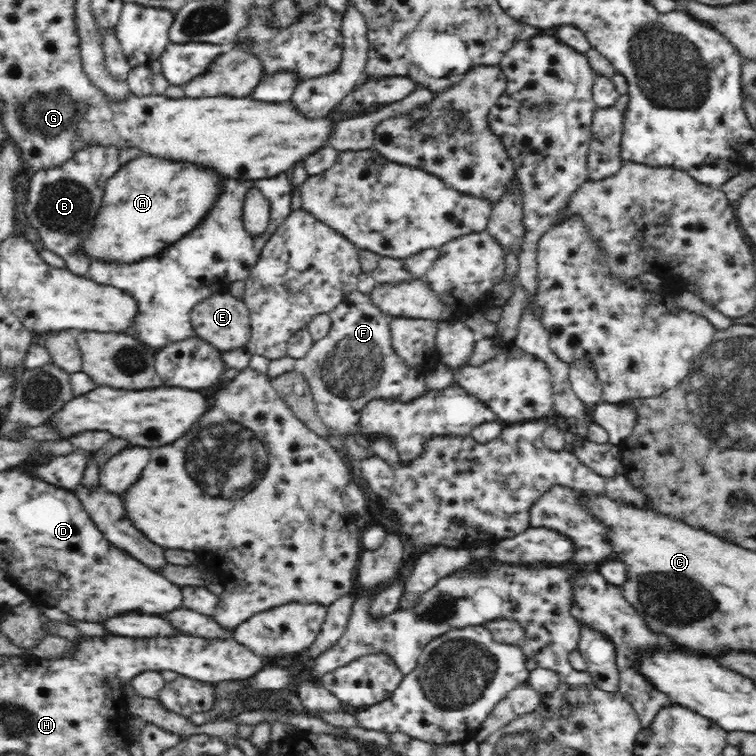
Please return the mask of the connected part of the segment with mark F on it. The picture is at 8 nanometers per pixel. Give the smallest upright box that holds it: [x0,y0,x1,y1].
[293,291,426,436]

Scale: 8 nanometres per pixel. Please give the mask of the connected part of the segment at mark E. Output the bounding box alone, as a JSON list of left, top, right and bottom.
[191,292,252,351]

